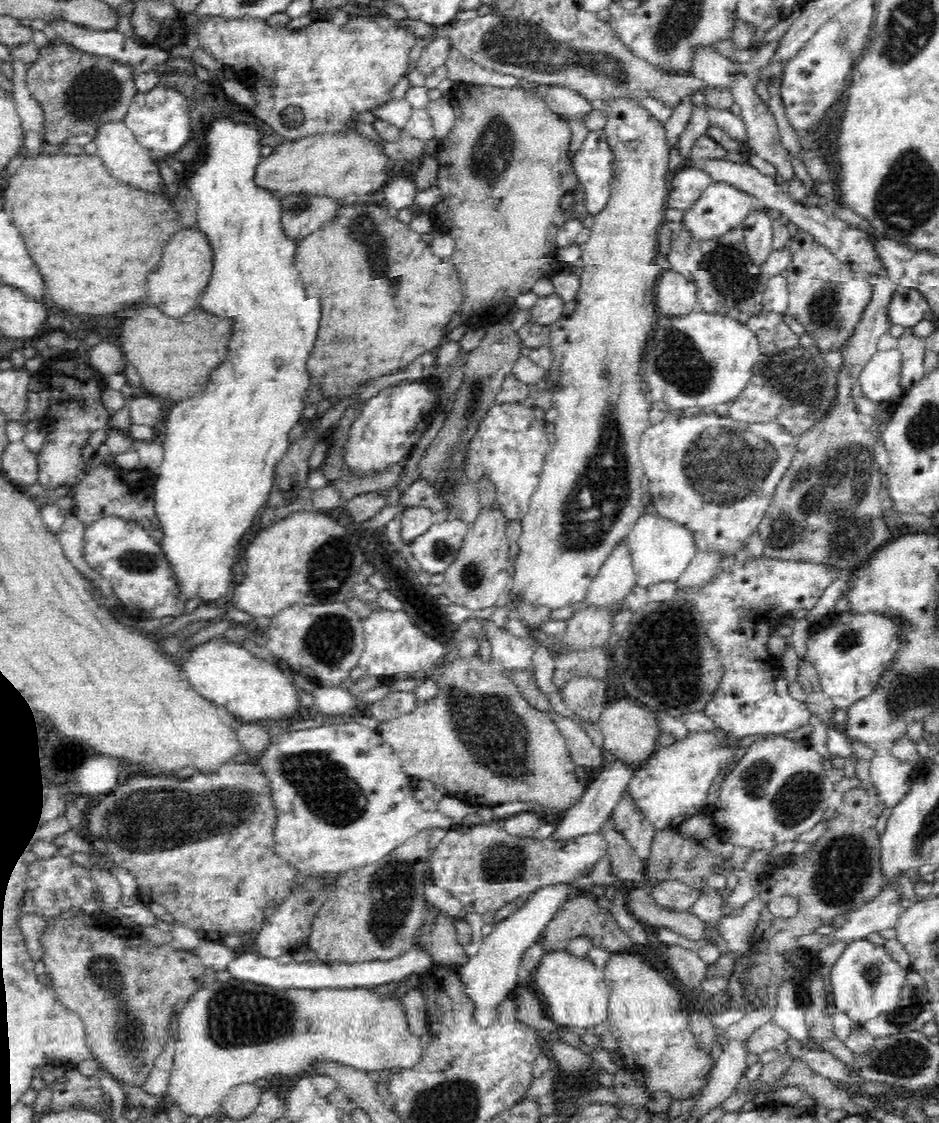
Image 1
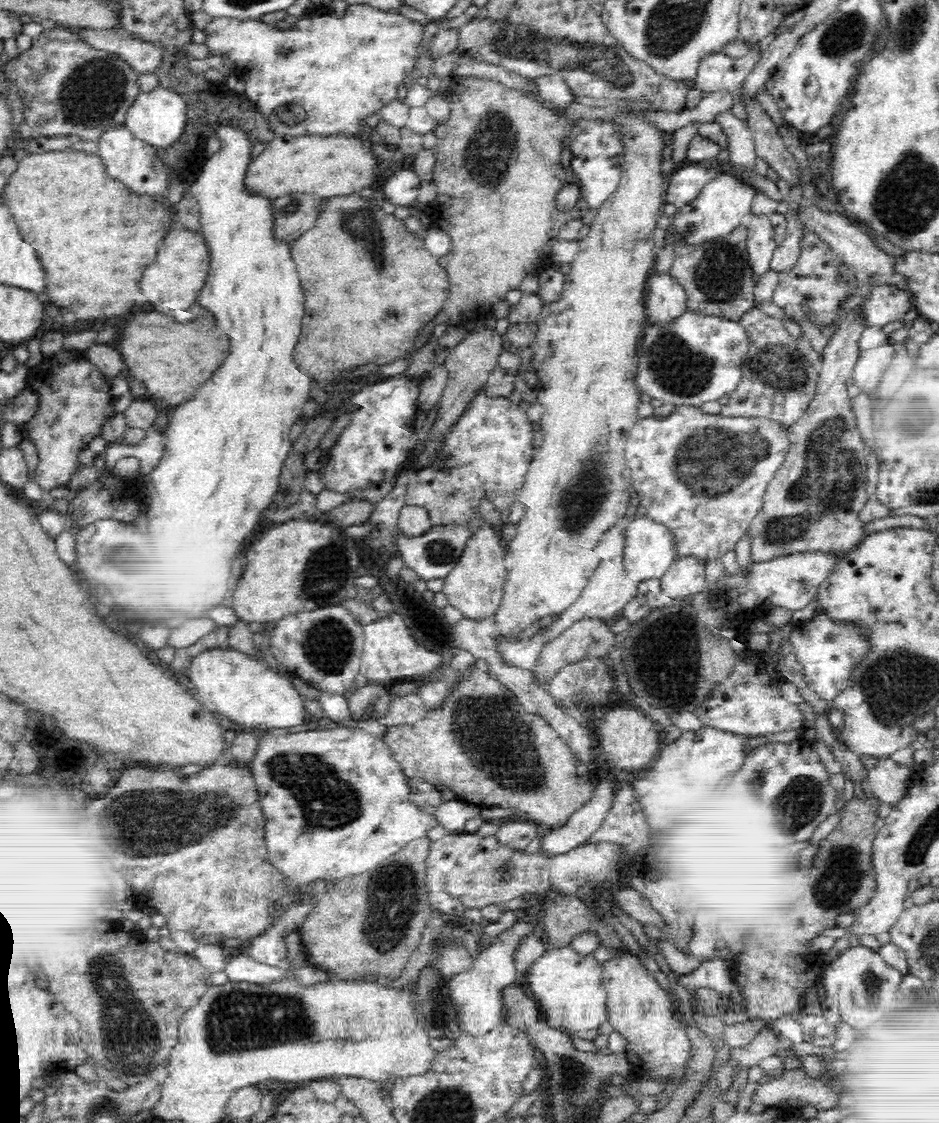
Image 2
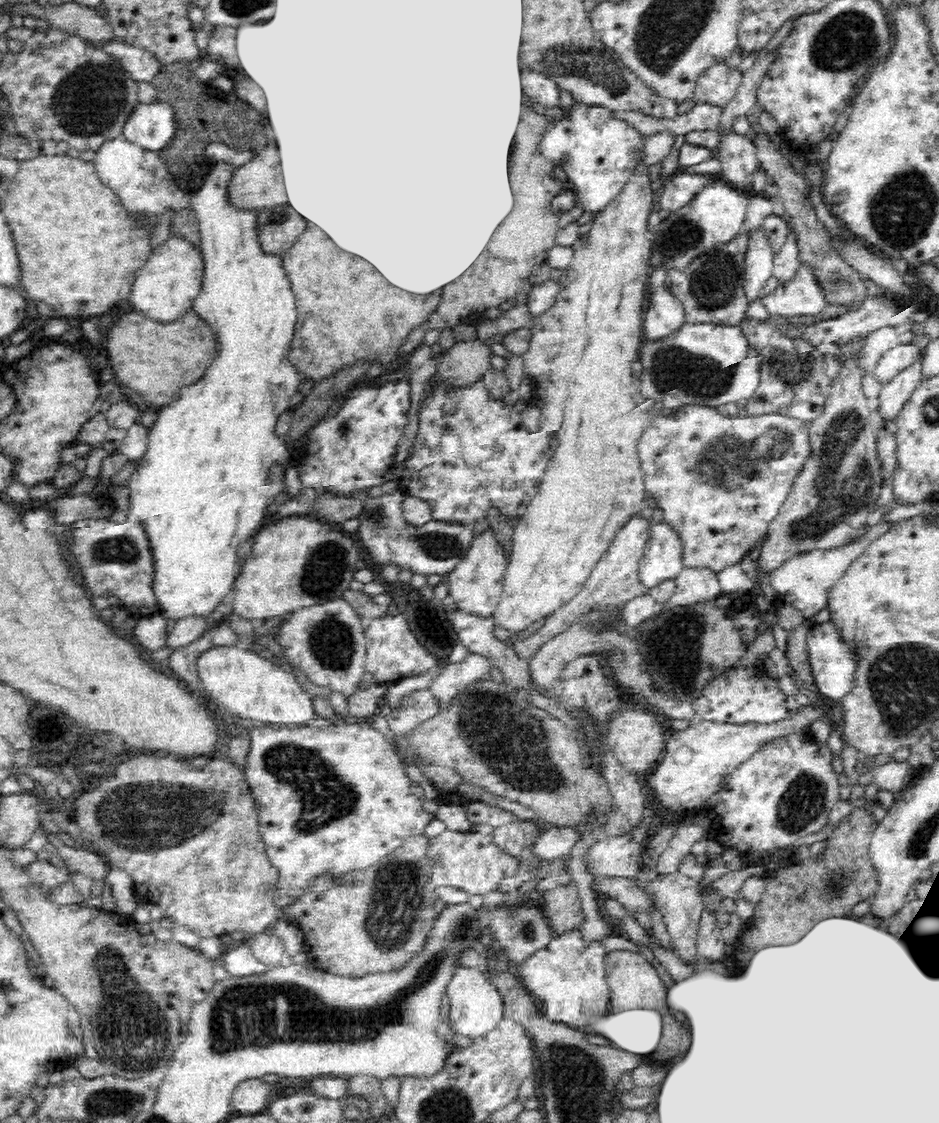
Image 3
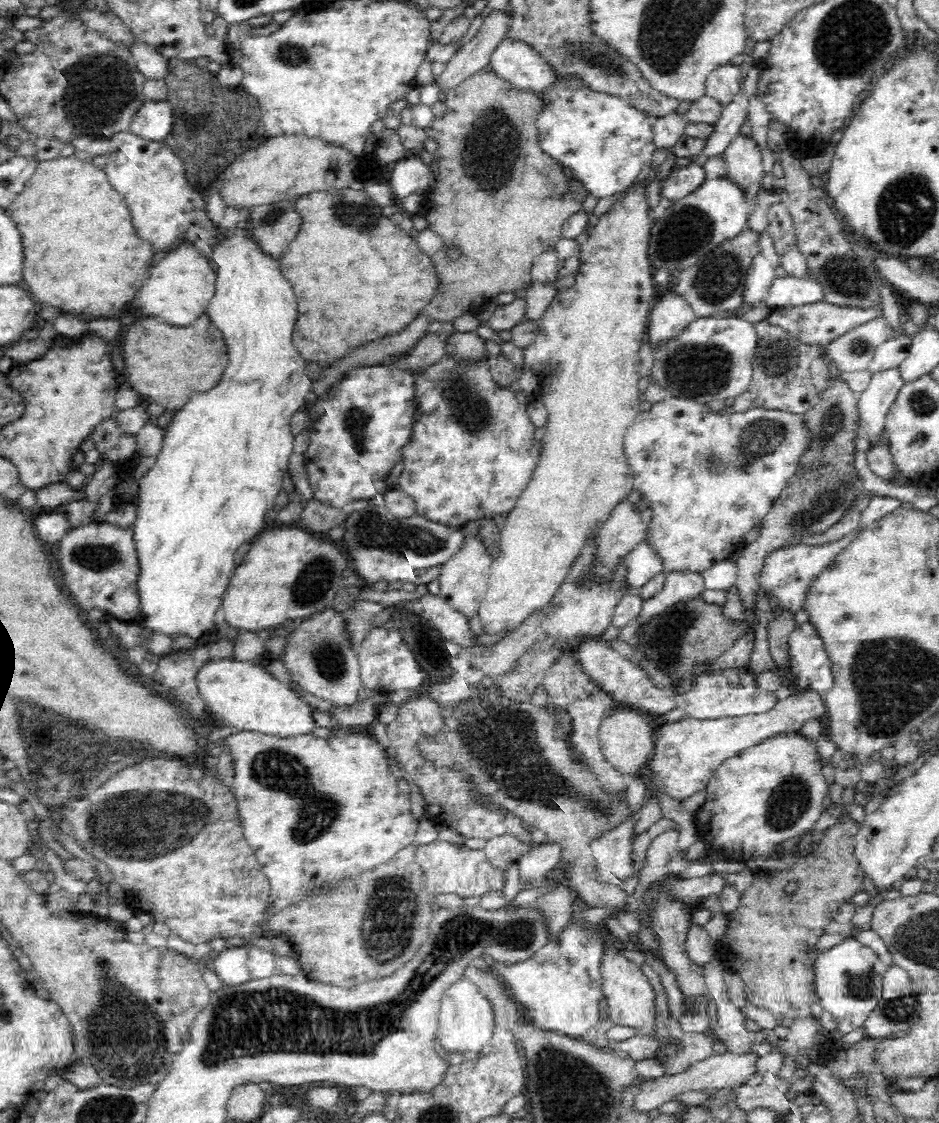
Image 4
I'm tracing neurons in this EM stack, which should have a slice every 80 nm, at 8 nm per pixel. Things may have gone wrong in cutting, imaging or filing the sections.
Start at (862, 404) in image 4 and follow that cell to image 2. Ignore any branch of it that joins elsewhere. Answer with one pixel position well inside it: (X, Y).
(901, 367)

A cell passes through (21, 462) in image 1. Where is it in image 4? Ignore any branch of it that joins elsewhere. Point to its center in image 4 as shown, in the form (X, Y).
(2, 476)

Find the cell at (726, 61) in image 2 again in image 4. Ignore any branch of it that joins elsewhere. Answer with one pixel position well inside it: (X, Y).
(724, 82)

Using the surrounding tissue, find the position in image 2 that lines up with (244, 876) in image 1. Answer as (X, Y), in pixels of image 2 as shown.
(244, 879)

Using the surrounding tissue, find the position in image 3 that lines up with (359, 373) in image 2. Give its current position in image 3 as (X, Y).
(356, 378)

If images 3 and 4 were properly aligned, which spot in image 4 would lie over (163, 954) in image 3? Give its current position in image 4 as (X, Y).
(158, 962)

